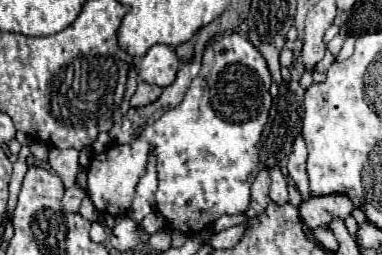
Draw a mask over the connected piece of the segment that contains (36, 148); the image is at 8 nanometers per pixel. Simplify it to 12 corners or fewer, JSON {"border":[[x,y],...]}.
{"border":[[37,140],[30,145],[31,154],[39,161],[47,161],[49,147]]}

